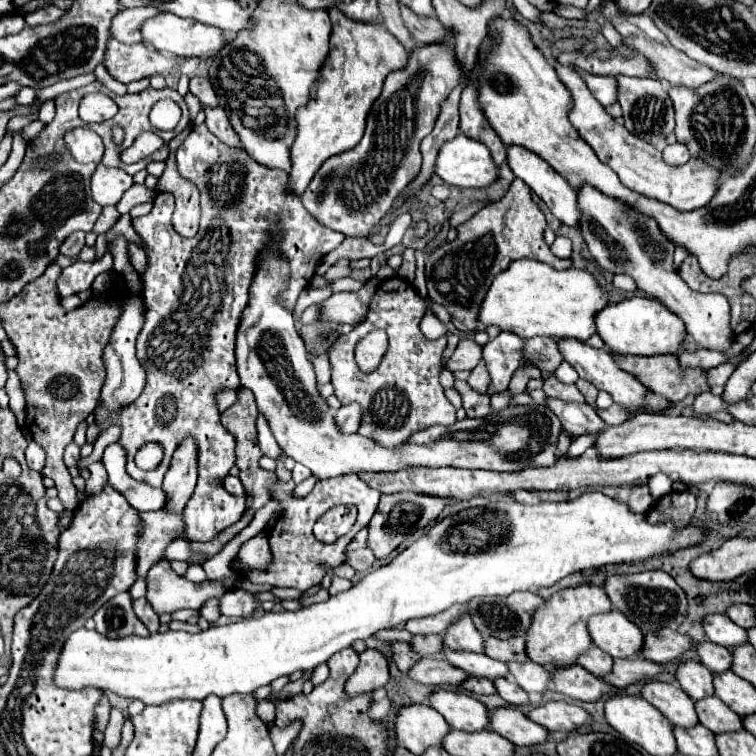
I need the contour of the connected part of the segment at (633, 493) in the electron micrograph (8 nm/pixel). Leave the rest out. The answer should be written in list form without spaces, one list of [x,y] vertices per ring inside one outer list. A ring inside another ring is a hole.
[[[638,485],[638,487],[632,487],[632,489],[616,489],[616,491],[612,491],[610,497],[626,503],[632,513],[646,513],[656,501],[656,499],[652,499],[646,485]]]

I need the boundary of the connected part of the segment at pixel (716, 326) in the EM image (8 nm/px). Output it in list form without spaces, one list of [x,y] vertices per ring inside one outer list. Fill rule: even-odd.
[[[582,185],[576,189],[576,193],[582,239],[588,245],[588,251],[596,259],[596,263],[610,273],[630,275],[640,291],[658,299],[664,307],[668,307],[684,321],[686,333],[700,347],[712,351],[728,351],[736,339],[730,327],[728,299],[718,293],[698,293],[686,285],[686,281],[680,277],[678,269],[672,263],[676,245],[672,245],[672,241],[660,231],[654,217],[636,211],[626,201],[600,193],[592,185]]]

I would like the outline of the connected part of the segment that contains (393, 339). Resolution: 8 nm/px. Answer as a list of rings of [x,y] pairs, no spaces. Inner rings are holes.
[[[398,277],[386,279],[380,283],[380,289],[372,299],[366,321],[354,327],[348,335],[338,337],[328,353],[332,363],[334,395],[342,405],[358,403],[362,407],[358,435],[370,437],[386,449],[398,449],[404,445],[404,441],[408,441],[408,437],[412,437],[412,433],[428,429],[430,425],[456,423],[456,409],[450,405],[448,397],[444,395],[444,387],[440,385],[446,337],[436,341],[424,337],[420,331],[424,309],[422,297],[408,281]],[[374,329],[384,329],[388,333],[388,353],[384,353],[380,365],[374,371],[362,373],[354,359],[354,351],[358,341]]]

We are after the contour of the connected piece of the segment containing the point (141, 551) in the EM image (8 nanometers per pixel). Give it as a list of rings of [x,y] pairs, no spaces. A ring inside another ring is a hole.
[[[162,509],[148,511],[140,513],[140,527],[142,529],[136,539],[136,575],[138,579],[144,579],[152,563],[164,557],[166,545],[182,533],[184,519],[182,515],[164,513]]]

